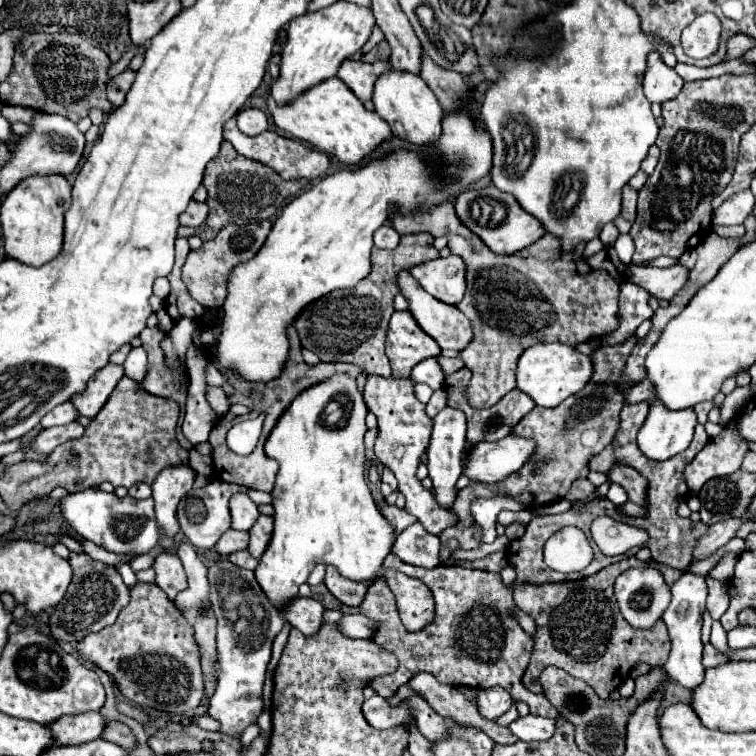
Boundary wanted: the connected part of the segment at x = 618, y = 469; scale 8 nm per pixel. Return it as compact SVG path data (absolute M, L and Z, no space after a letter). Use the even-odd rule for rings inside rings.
M616 464L610 470L610 476L608 478L610 478L610 482L616 482L616 484L620 484L626 490L630 502L646 508L646 504L648 504L648 498L646 498L648 496L646 494L646 478L640 476L634 468Z

